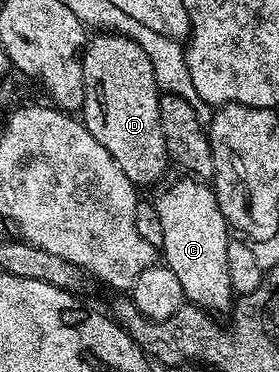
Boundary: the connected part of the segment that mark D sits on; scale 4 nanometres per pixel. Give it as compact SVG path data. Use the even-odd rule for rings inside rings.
M97 32L88 39L81 63L85 99L79 118L87 132L111 152L115 164L123 168L127 180L134 186L144 188L152 182L160 183L166 177L167 167L165 137L159 120L161 94L147 52L127 36Z

